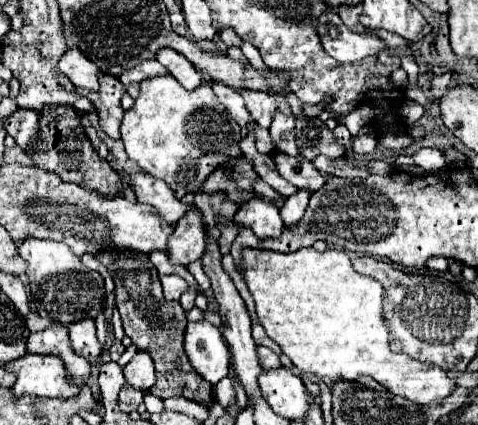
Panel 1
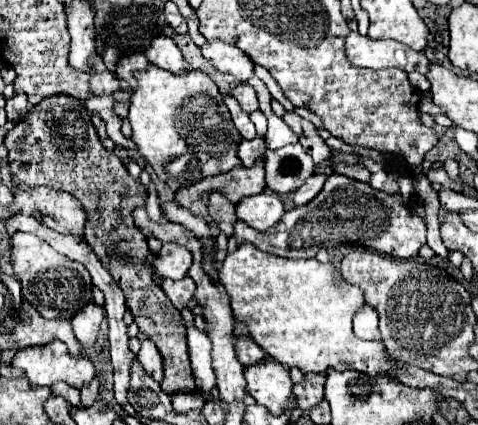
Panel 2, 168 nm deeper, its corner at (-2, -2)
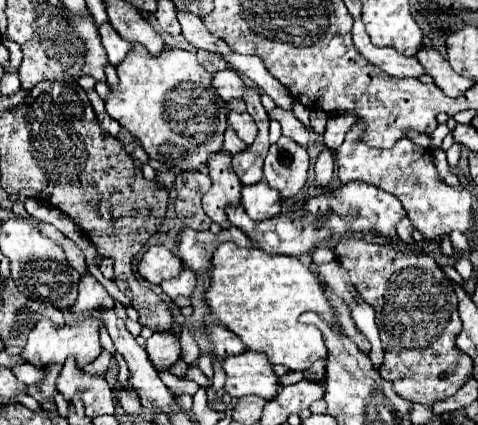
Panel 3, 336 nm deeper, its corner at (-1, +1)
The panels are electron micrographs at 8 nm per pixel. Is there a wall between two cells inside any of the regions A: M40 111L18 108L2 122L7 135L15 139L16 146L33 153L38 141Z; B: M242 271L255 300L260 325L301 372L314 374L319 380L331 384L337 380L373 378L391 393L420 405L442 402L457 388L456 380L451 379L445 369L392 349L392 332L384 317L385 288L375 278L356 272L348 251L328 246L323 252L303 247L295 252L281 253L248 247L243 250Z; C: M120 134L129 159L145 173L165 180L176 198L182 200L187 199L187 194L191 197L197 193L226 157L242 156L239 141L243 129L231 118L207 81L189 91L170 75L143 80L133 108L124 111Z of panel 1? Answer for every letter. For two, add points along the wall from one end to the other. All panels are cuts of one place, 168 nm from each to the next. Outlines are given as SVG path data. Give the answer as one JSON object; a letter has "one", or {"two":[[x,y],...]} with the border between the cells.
{"A":"one","B":"one","C":"one"}

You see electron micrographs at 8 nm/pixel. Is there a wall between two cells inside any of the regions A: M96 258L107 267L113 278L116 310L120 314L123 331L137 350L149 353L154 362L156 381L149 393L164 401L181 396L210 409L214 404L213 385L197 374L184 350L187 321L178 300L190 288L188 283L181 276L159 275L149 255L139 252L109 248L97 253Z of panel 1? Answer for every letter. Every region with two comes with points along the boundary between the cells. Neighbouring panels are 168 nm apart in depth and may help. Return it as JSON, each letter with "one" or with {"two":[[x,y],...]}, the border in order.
{"A":{"two":[[160,275],[159,283],[163,296],[167,300],[177,301]]}}

